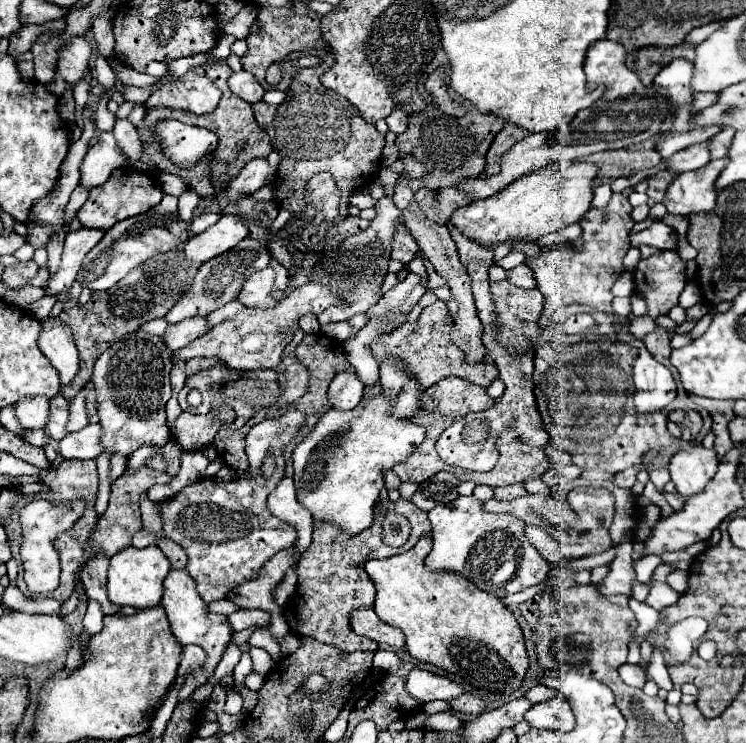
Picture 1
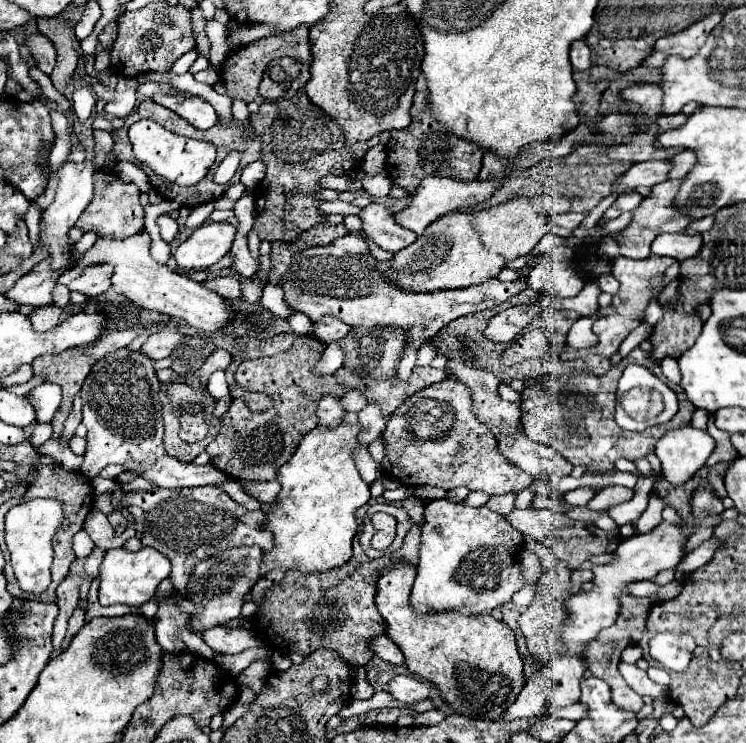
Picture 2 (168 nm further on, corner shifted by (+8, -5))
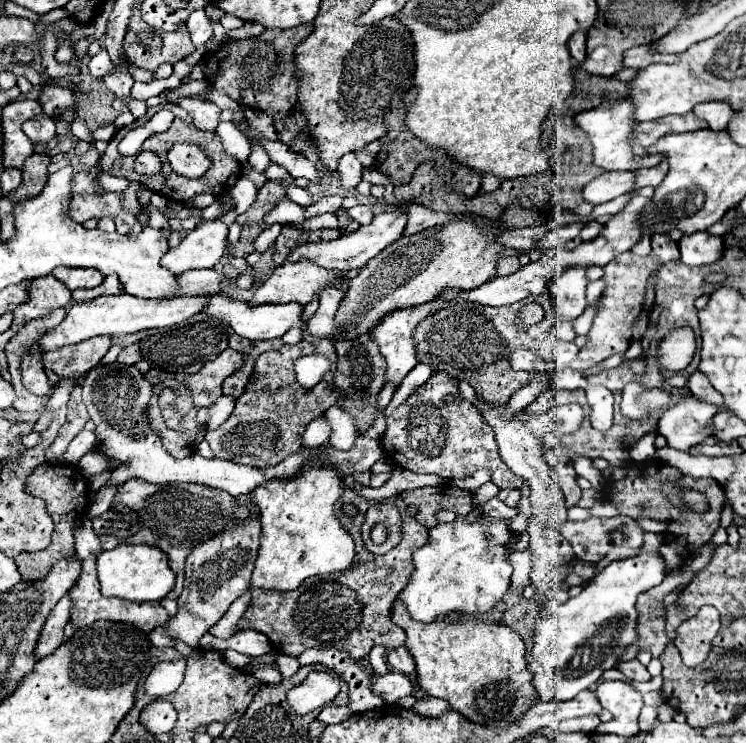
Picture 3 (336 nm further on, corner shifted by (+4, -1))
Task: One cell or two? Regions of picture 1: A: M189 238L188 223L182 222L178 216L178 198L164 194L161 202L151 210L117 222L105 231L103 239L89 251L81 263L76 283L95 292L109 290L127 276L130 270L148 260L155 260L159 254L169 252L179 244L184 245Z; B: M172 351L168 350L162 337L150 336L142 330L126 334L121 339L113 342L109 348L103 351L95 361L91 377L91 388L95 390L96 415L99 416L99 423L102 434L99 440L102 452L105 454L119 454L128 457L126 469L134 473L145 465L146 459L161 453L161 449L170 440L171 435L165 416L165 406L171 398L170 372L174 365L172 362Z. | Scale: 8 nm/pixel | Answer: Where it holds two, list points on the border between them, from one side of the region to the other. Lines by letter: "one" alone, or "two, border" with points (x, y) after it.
A: one
B: two, border (161, 447), (141, 445), (129, 457)

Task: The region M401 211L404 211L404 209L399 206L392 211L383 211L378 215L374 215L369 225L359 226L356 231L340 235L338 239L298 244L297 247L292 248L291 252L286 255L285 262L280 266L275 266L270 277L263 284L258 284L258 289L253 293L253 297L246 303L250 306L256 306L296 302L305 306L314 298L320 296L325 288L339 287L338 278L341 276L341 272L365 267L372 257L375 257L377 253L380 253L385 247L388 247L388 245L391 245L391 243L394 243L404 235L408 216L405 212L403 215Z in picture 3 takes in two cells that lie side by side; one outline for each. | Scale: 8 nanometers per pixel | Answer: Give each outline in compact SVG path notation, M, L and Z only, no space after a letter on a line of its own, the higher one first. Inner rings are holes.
M399 206L392 211L383 211L378 215L374 215L369 225L359 226L356 231L340 235L338 239L298 244L286 255L285 262L298 263L306 261L311 262L314 266L321 267L322 270L338 272L361 269L377 253L380 253L385 247L388 247L388 245L404 235L408 216L405 212L403 215L401 211L404 211L404 209Z
M283 262L280 266L275 266L272 274L263 284L258 284L258 289L253 293L253 297L246 301L250 306L263 304L282 304L289 302L301 303L307 305L325 288L339 287L339 277L341 272L322 270L321 267L314 266L311 262L287 263Z

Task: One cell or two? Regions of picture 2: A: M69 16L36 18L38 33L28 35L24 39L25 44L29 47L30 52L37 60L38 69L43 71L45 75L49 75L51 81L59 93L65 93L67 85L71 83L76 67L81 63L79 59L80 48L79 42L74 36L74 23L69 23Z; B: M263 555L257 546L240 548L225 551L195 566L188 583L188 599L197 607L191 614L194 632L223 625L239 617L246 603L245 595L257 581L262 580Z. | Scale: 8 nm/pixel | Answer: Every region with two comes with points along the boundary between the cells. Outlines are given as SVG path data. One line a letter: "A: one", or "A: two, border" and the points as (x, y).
A: two, border (38, 33), (44, 34), (56, 51), (56, 64), (50, 75)
B: one

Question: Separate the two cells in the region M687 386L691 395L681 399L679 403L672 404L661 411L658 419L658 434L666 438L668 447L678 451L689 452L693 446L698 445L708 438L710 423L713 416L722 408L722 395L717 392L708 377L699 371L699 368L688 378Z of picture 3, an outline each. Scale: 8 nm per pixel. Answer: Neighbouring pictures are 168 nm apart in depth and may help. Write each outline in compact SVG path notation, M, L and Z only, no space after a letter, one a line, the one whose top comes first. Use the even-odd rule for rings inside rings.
M699 368L689 376L687 386L691 390L690 393L695 397L709 401L715 407L722 408L722 395L713 388L711 382L708 381L708 377L704 373L701 373Z
M691 394L663 409L656 429L666 438L668 447L689 452L708 438L710 423L719 410Z

